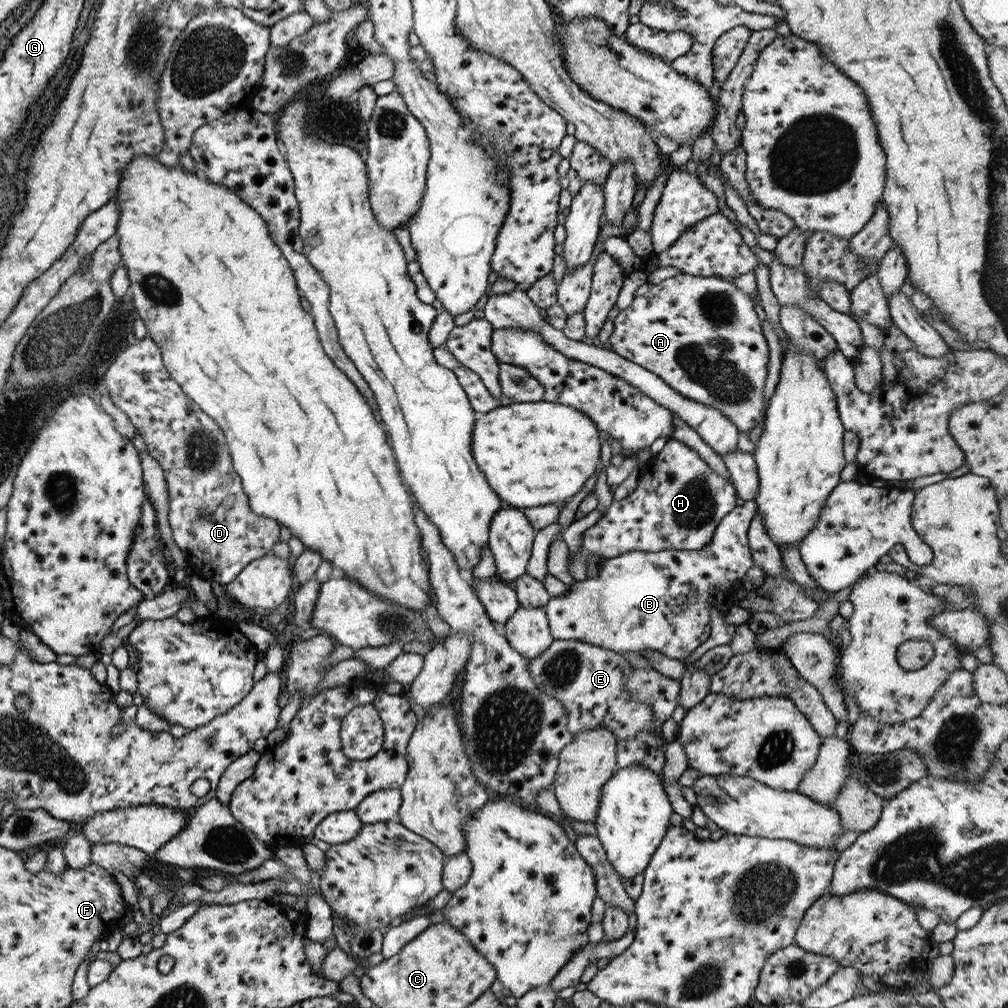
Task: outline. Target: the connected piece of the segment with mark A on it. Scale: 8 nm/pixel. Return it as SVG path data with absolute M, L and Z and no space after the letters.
M681 274L675 275L673 277L666 278L662 280L657 285L651 285L649 282L643 283L637 290L634 292L633 300L631 301L631 304L625 309L625 310L619 310L617 315L615 316L615 319L612 321L612 325L614 326L612 328L611 334L608 336L607 343L610 344L609 348L610 351L612 351L615 355L621 356L621 358L624 358L625 360L632 362L633 364L636 364L637 366L640 366L641 368L646 368L649 372L652 372L653 374L656 374L667 386L671 387L675 392L678 392L681 396L684 396L685 398L688 398L689 400L694 400L696 403L699 404L705 404L708 407L714 408L715 410L719 410L719 412L723 413L723 416L726 416L735 426L738 432L741 432L741 434L749 434L751 432L751 429L758 424L764 416L762 415L762 412L765 412L767 408L764 407L764 382L768 373L768 344L766 343L765 337L763 336L759 320L757 319L757 315L755 314L755 310L753 309L753 301L750 296L747 296L744 292L741 292L734 284L733 282L727 282L725 280L720 279L719 277L709 277L706 276L691 276L690 274Z

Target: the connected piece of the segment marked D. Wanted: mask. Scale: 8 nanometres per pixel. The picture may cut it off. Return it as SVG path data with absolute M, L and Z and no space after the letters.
M145 337L137 344L125 348L111 361L102 376L111 402L127 414L135 430L143 437L147 453L162 468L169 498L168 525L175 546L191 566L191 574L219 585L227 585L247 567L247 564L269 554L273 544L278 540L278 522L257 515L250 509L239 475L233 470L221 429L169 376L163 366L160 351L151 338Z

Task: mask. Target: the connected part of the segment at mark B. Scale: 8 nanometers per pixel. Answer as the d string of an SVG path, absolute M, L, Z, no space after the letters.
M751 500L744 501L742 506L735 506L717 523L713 536L709 544L703 546L703 550L697 551L661 551L661 552L640 552L630 551L611 559L605 559L600 566L599 574L595 578L586 578L583 581L575 581L566 588L566 591L559 596L549 597L547 605L543 608L547 621L548 629L552 640L578 640L579 642L589 643L601 648L611 650L622 654L622 652L642 652L642 650L654 650L660 652L663 656L678 661L689 656L704 640L709 638L709 628L711 628L711 616L709 609L713 608L713 596L710 594L713 589L721 587L731 587L733 596L734 590L742 589L741 579L749 568L753 568L753 560L751 560L751 552L747 545L747 529L750 525L753 515L756 513L755 507Z

